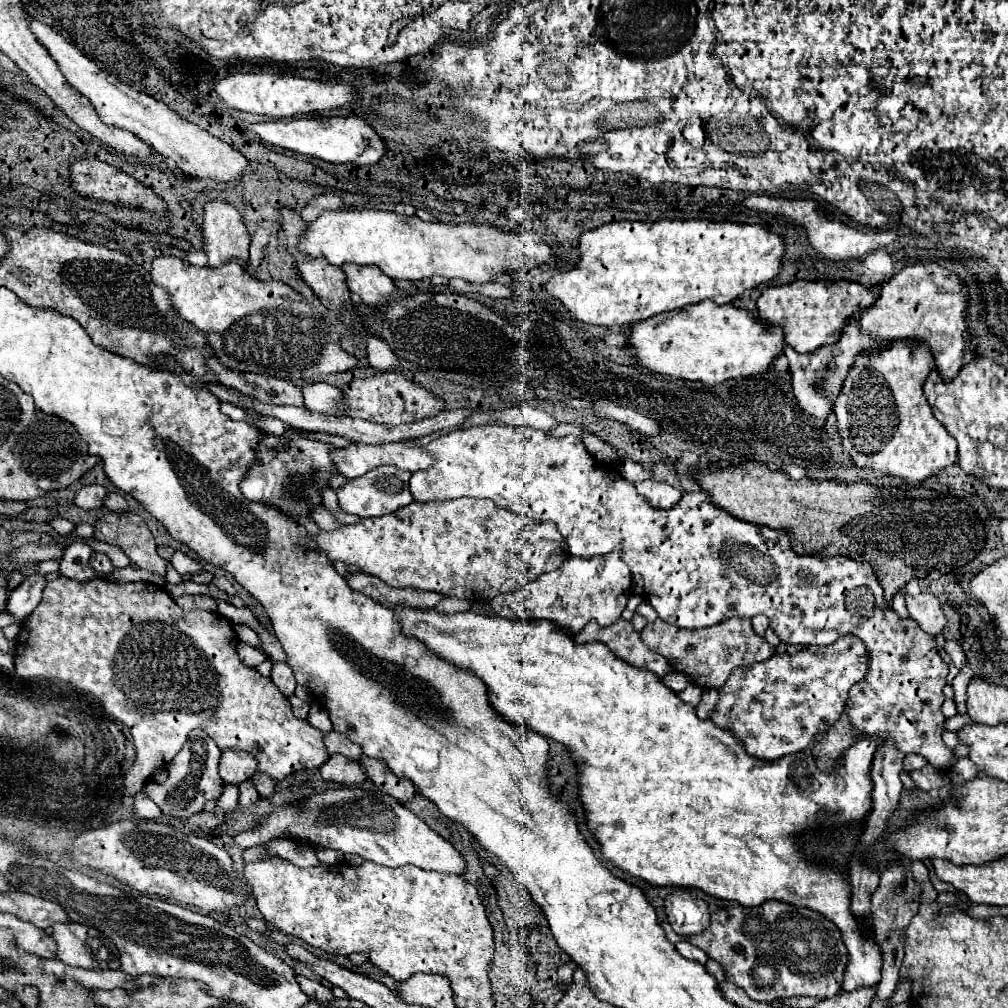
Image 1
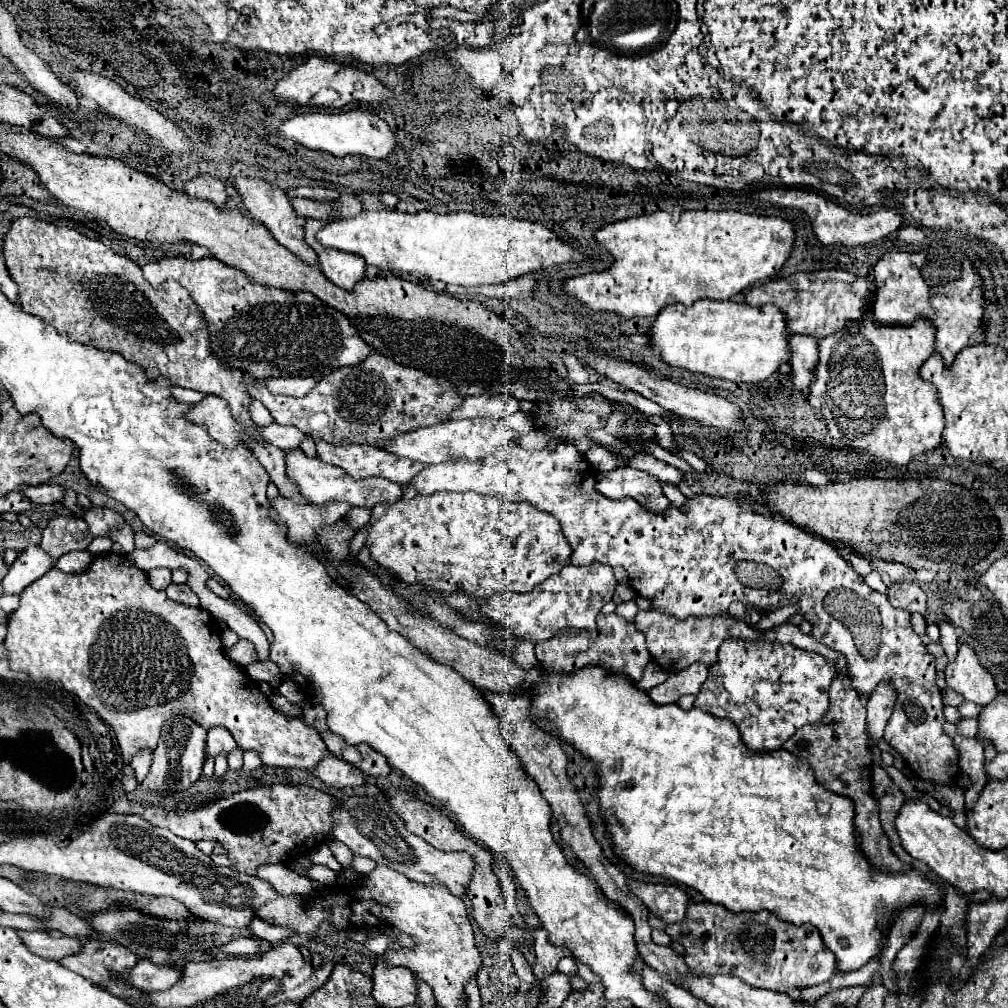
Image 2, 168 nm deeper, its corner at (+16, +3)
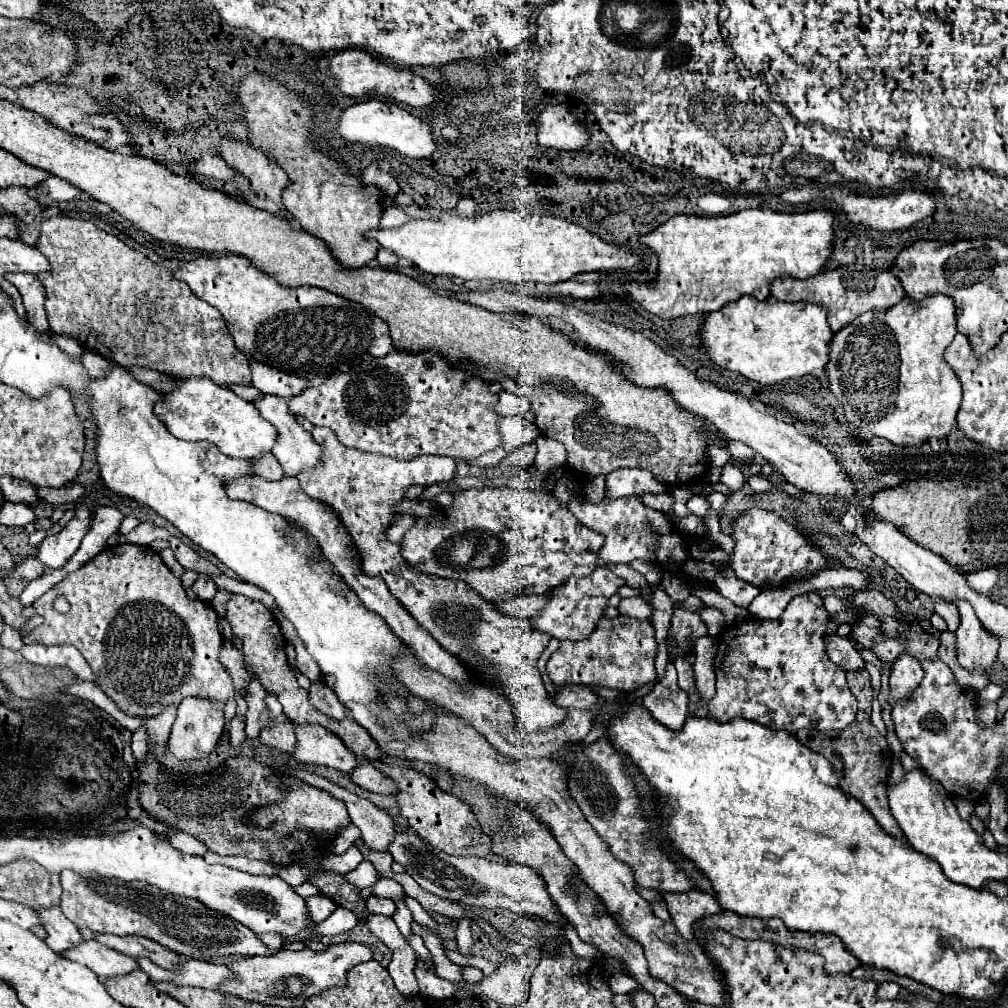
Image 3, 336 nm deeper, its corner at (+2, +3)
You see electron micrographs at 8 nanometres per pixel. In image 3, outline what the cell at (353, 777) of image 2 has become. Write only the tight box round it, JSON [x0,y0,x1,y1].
[350,762,396,794]

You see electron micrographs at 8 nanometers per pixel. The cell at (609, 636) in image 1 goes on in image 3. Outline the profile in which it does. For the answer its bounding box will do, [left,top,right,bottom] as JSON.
[546,616,656,692]

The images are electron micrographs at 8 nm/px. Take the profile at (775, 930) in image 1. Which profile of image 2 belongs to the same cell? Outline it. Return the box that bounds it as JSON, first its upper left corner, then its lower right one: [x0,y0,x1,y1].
[666,902,836,992]

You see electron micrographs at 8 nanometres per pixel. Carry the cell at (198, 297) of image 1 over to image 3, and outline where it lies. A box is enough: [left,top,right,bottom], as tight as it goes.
[174,254,392,382]

